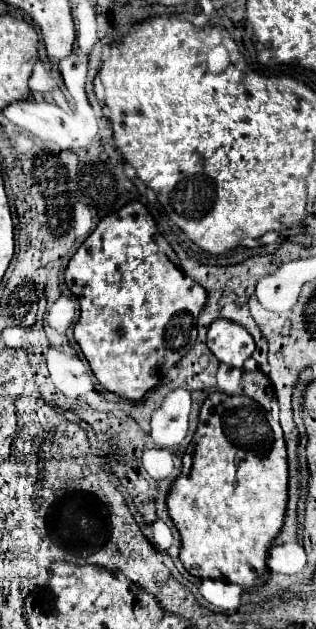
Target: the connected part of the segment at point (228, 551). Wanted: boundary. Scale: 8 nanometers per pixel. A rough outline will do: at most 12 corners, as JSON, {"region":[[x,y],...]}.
{"region":[[209,393],[167,495],[179,559],[251,589],[283,527],[287,449]]}

